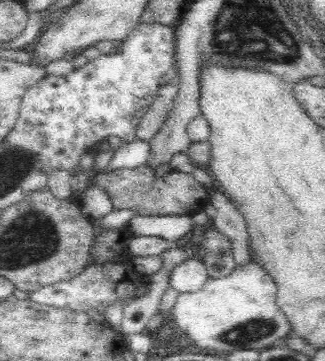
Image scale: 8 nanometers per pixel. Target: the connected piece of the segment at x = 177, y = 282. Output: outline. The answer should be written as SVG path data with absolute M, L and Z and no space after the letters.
M189 258L180 263L169 273L170 288L177 292L195 292L209 278L203 259Z

